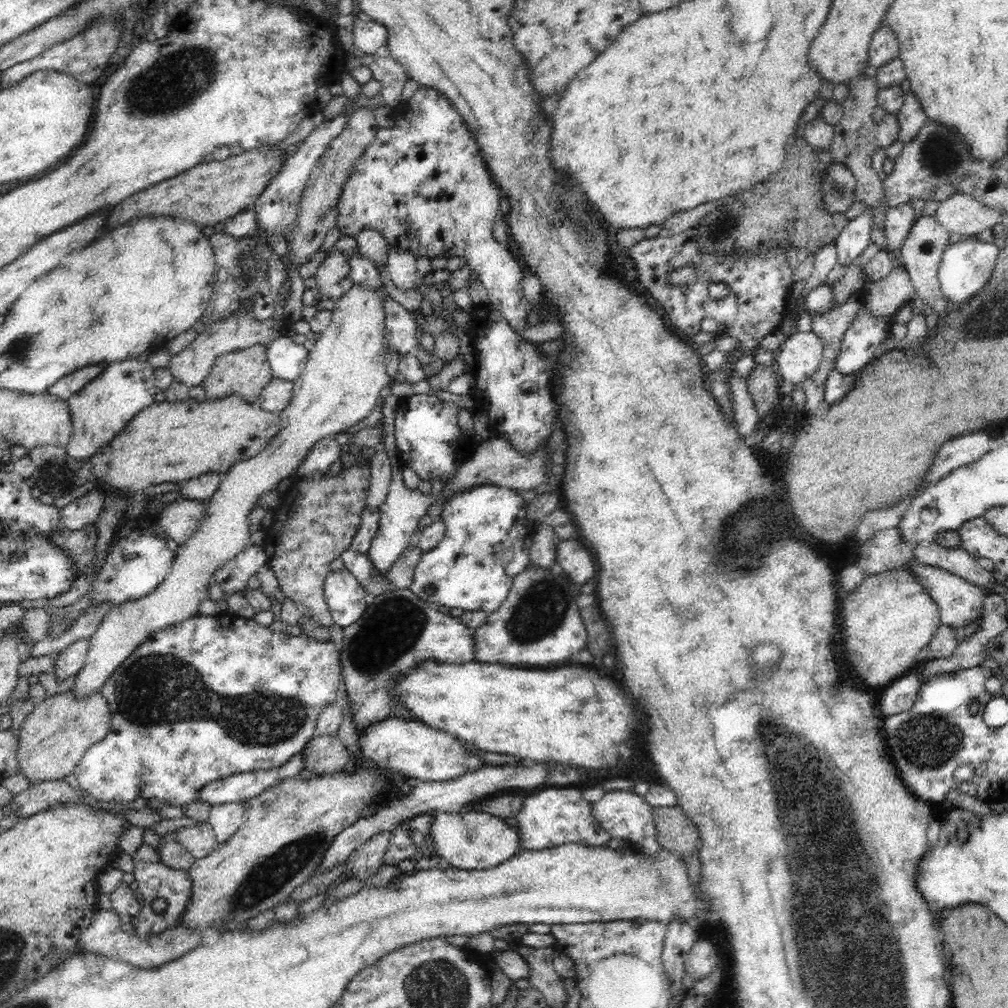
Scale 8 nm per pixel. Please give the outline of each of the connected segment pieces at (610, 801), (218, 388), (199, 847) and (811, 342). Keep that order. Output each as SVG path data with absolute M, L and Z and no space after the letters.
M628 790L606 792L600 800L591 803L596 822L612 837L620 838L626 844L646 855L655 855L662 850L657 841L657 828L651 807L642 796Z
M257 344L244 350L235 350L218 356L214 361L210 374L202 382L205 397L214 400L228 395L236 395L251 405L256 404L262 389L273 379L266 352L267 345Z
M206 822L198 823L193 828L181 827L173 832L173 837L181 844L195 859L201 859L219 847L214 829Z
M794 330L780 346L780 354L774 365L778 377L794 386L809 379L821 363L823 340L815 332Z

